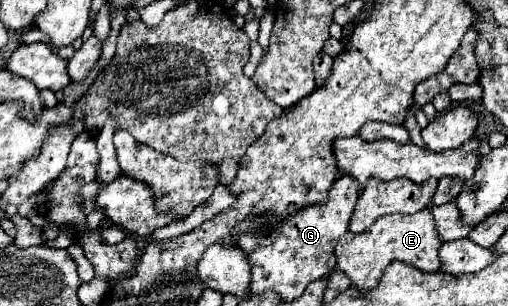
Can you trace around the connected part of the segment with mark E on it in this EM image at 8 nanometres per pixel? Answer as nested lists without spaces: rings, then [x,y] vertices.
[[[420,210],[414,216],[406,214],[390,214],[384,218],[378,218],[364,234],[344,234],[344,238],[338,240],[334,254],[338,260],[338,268],[352,280],[352,288],[356,290],[372,290],[380,276],[384,274],[384,268],[400,260],[408,266],[414,266],[422,272],[438,272],[440,260],[438,260],[438,248],[440,240],[436,234],[436,228],[432,224],[432,214],[430,210]]]

